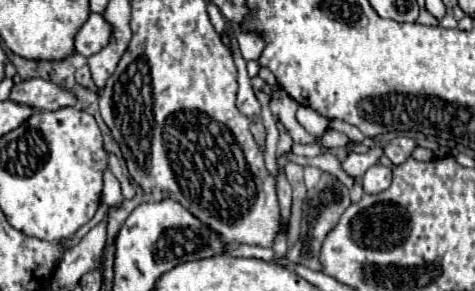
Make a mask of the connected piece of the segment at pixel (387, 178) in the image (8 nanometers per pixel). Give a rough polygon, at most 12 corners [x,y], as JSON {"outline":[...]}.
{"outline":[[374,165],[364,173],[364,191],[382,193],[392,169]]}

